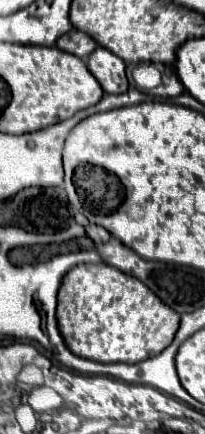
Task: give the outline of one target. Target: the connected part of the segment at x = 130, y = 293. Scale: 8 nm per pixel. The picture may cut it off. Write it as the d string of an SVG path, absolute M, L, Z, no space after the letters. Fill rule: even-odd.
M104 262L98 264L80 264L72 268L60 282L58 288L58 306L56 306L56 320L60 336L64 338L66 346L72 354L78 354L80 358L90 358L94 362L128 362L136 364L146 360L148 356L156 356L170 344L174 338L174 332L178 330L180 316L166 308L150 288L146 288L138 278L120 272L118 268L112 268Z

